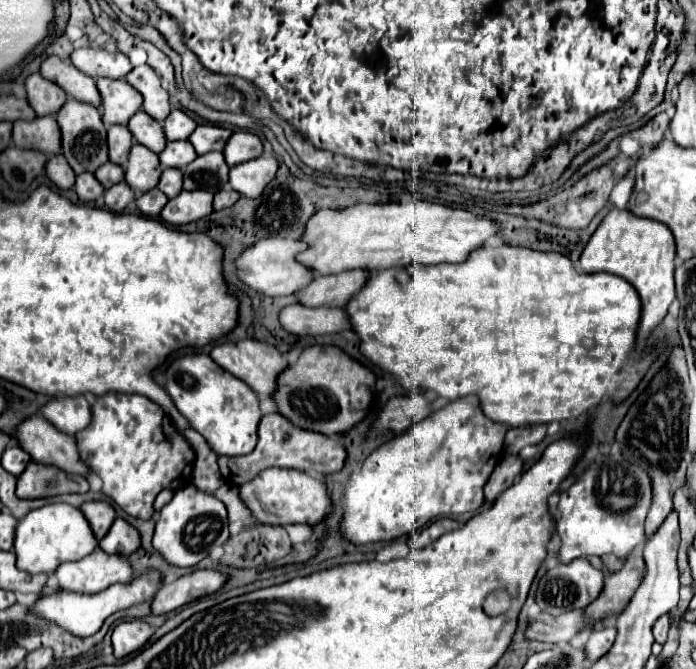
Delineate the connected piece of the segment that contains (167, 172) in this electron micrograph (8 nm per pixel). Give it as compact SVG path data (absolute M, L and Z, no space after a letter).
M164 169L158 181L158 189L168 197L176 197L182 191L182 171L180 169Z

